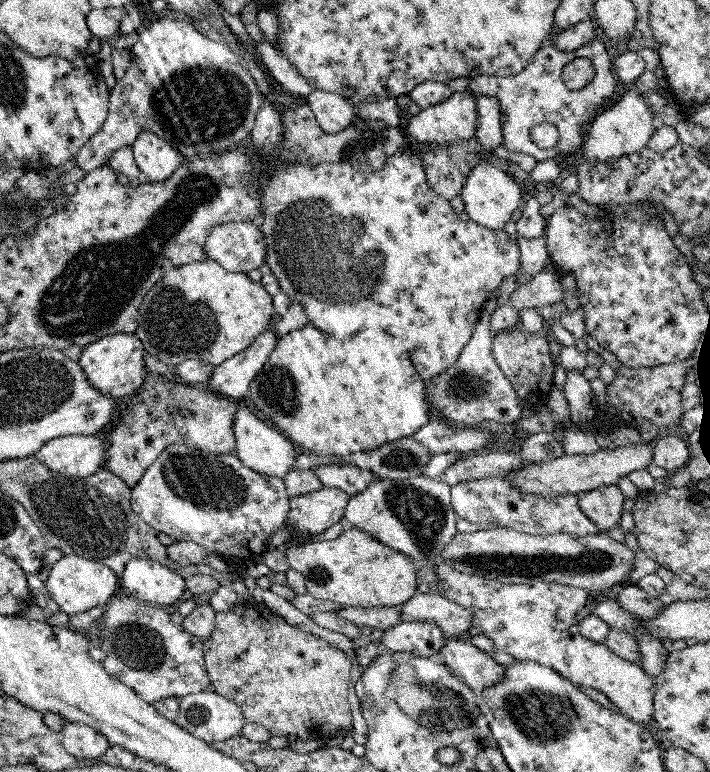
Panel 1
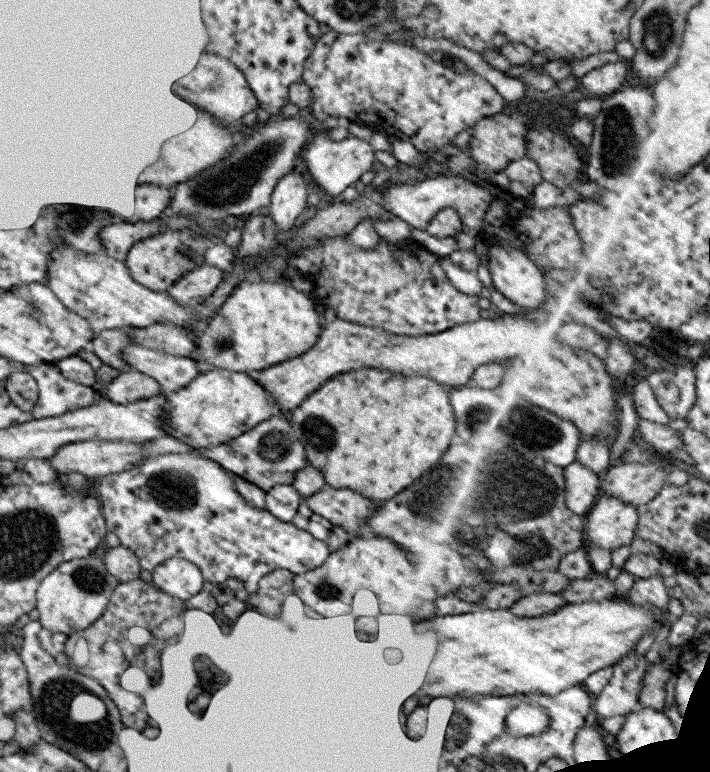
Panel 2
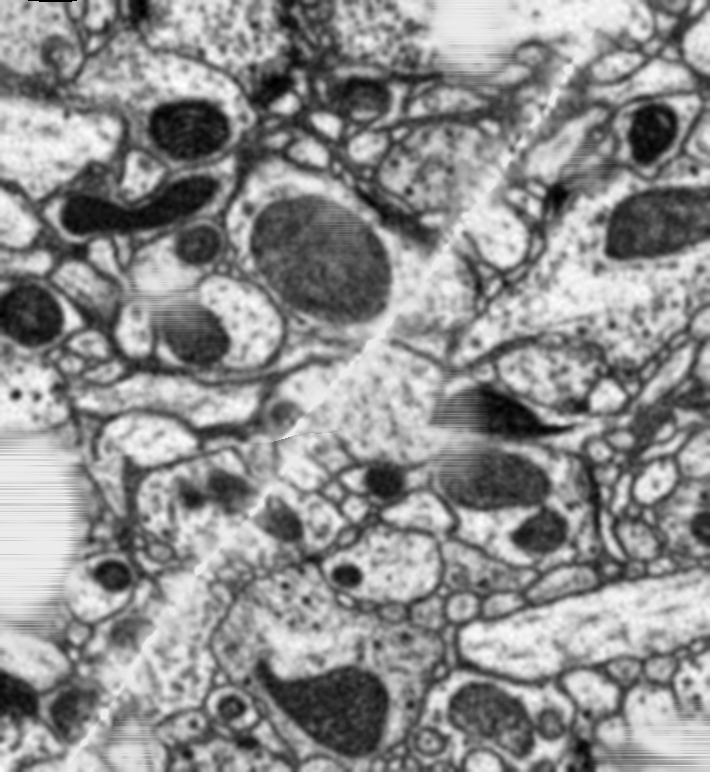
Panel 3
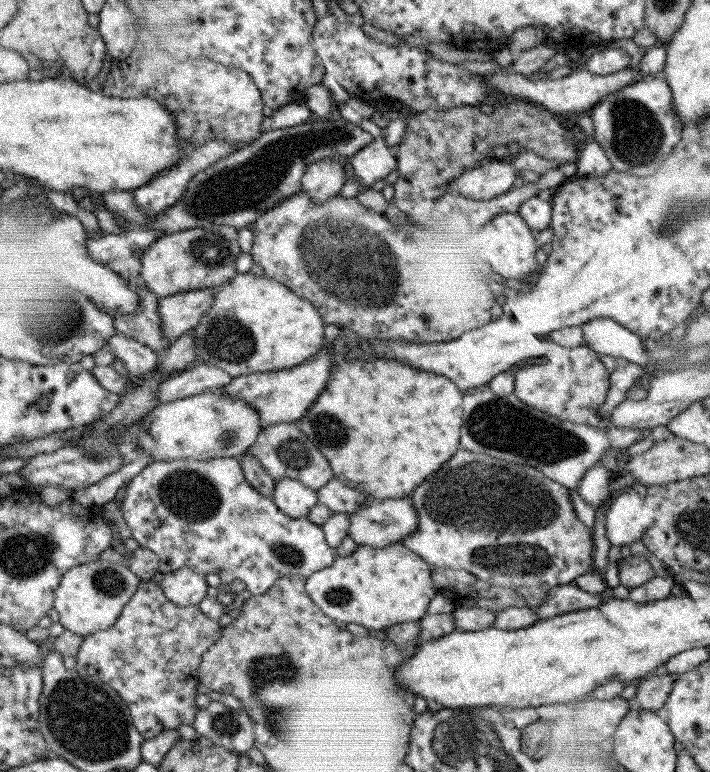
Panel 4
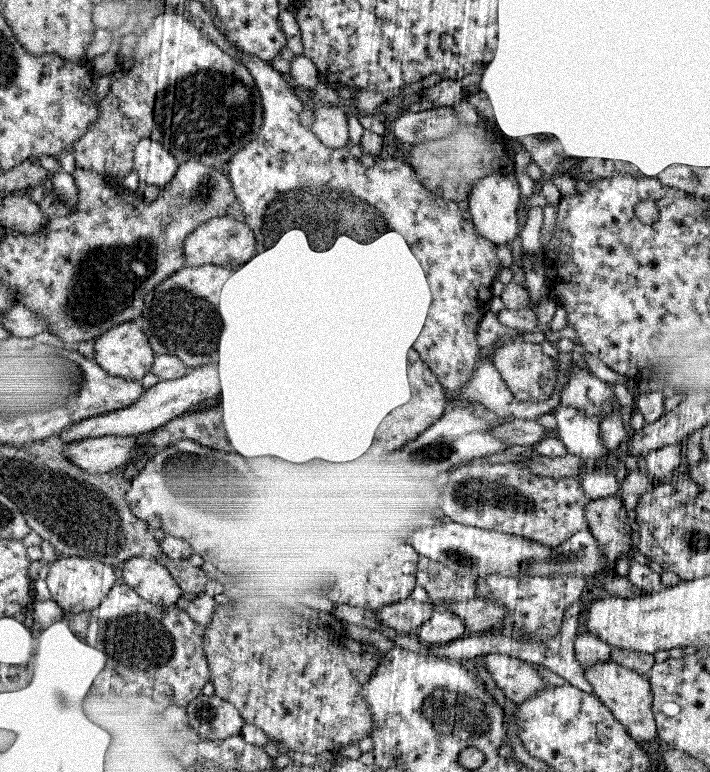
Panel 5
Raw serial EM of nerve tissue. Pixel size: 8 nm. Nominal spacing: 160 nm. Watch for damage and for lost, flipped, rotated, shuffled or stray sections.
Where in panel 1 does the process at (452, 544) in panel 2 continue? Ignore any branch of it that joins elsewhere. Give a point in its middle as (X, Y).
(488, 502)

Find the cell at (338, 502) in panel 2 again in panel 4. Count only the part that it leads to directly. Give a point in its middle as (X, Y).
(383, 524)

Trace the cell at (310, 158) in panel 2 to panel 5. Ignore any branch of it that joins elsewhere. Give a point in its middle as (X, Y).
(411, 128)

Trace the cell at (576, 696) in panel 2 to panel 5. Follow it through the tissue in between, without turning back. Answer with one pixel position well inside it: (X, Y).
(424, 709)

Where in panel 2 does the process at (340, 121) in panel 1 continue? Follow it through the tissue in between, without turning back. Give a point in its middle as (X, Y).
(289, 199)

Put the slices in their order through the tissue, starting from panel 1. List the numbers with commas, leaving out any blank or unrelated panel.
1, 5, 3, 4, 2

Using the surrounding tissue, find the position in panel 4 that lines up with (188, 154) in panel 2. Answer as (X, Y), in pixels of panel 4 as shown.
(198, 158)

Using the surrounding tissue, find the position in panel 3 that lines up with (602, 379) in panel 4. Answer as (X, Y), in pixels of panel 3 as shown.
(599, 385)

